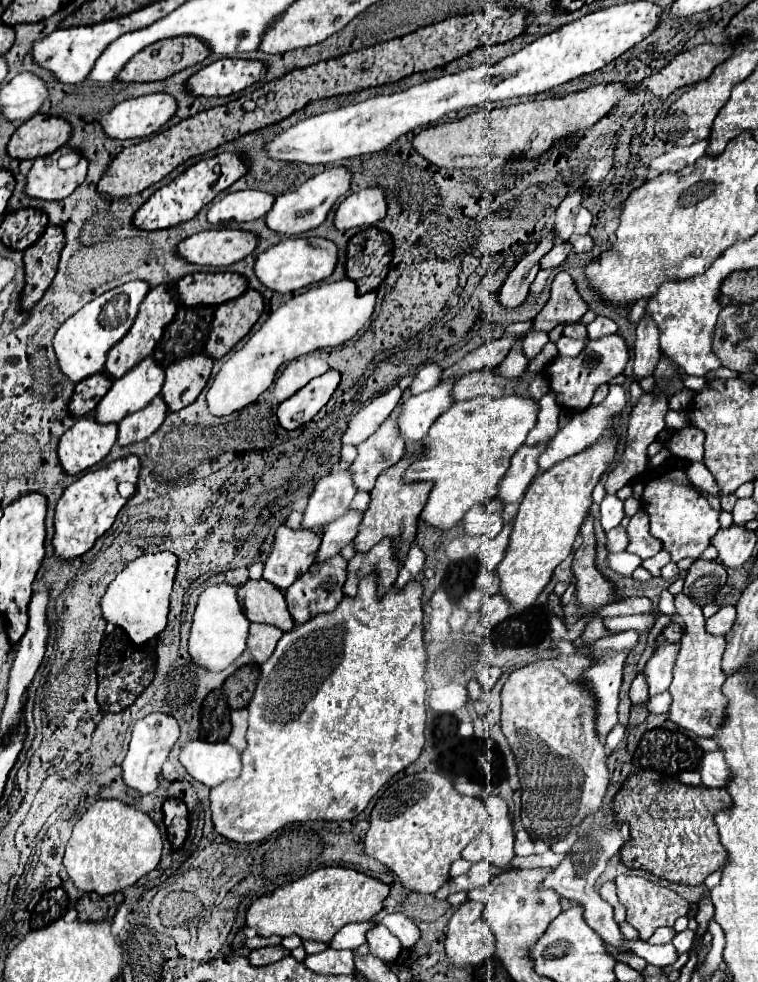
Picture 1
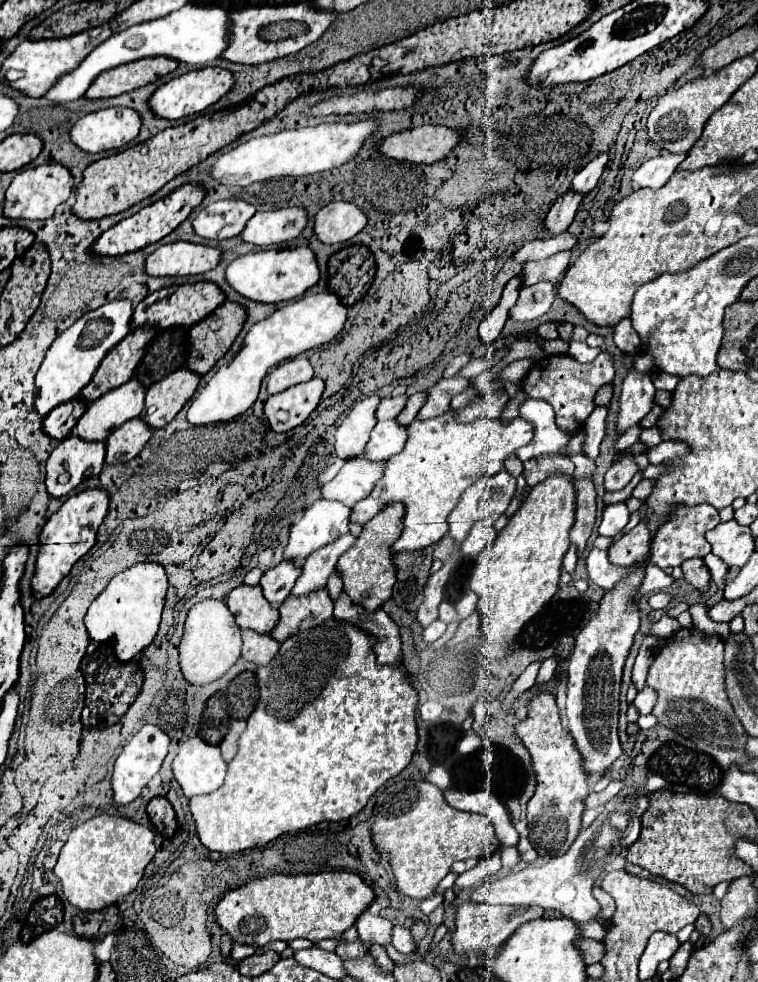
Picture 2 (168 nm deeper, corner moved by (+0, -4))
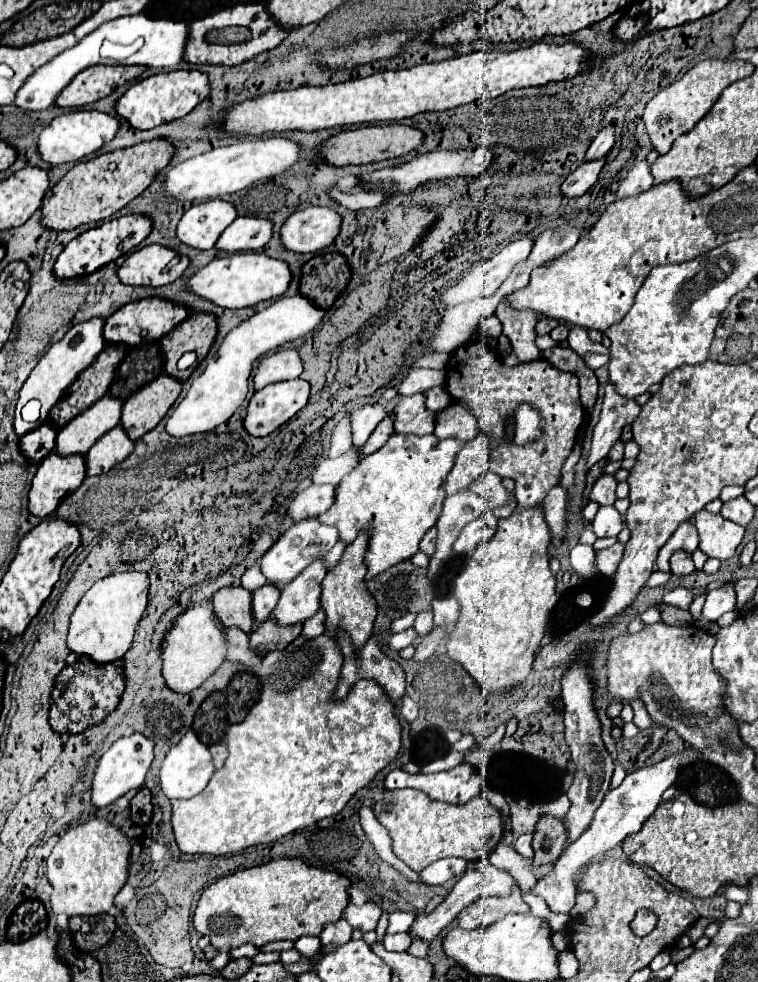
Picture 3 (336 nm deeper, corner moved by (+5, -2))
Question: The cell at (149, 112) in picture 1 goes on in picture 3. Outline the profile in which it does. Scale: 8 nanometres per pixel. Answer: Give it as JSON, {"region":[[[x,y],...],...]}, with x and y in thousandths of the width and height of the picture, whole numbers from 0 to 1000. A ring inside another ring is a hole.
{"region":[[[94,113],[73,119],[54,135],[51,135],[51,158],[57,164],[67,168],[80,168],[91,164],[104,164],[112,158],[131,154],[139,146],[144,146],[157,131],[154,119],[146,119],[133,113]]]}

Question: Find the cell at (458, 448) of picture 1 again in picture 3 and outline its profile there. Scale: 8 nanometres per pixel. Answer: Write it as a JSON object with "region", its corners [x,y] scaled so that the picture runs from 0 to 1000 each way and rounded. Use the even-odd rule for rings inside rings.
{"region":[[[516,443],[503,457],[484,463],[460,486],[447,490],[445,510],[418,529],[426,535],[442,537],[447,551],[455,555],[468,551],[474,539],[489,539],[482,563],[482,592],[553,561],[553,551],[582,524],[587,508],[584,492],[608,455],[611,449],[606,447],[579,449],[574,443]]]}

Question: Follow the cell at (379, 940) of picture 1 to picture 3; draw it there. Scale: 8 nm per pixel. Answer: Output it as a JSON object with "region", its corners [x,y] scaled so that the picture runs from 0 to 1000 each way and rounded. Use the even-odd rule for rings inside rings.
{"region":[[[460,920],[453,928],[458,940],[466,944],[466,946],[474,946],[474,948],[492,948],[497,944],[497,938],[503,934],[503,926],[495,922],[495,920],[482,920],[476,924]]]}

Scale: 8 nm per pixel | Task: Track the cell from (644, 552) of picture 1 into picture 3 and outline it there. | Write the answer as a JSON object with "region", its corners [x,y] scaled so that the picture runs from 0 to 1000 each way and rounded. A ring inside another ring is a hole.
{"region":[[[811,553],[809,557],[785,561],[785,577],[788,577],[788,581],[793,586],[806,588],[814,581],[814,575],[819,573],[822,561],[825,561],[825,555],[822,553]]]}

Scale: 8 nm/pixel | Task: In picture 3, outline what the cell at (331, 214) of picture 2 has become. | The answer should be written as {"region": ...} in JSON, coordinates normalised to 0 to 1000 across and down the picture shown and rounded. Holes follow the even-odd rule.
{"region":[[[405,211],[384,217],[371,229],[371,249],[387,258],[416,258],[447,239],[450,221],[434,211]]]}

